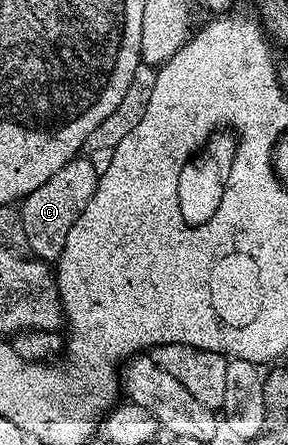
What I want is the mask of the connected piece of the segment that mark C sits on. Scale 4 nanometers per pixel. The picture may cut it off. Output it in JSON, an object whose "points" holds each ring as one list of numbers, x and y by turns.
{"points":[[78,157,63,165,51,181,43,181,39,189,35,189,25,199,20,200,19,210,23,217,25,242,28,250,42,261,55,261,63,253,63,245,67,245,67,233,75,225,79,213,91,201,97,188,98,176,95,165,87,157]]}

